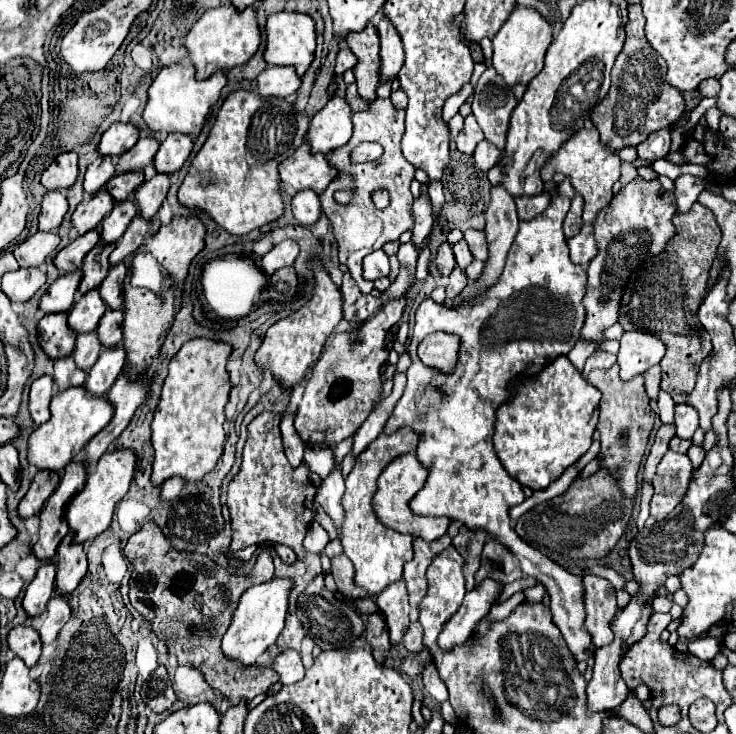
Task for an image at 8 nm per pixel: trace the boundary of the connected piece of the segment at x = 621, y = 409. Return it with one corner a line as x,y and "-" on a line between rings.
613,364
607,370
591,370
585,380
595,388
599,388
603,394
599,402
599,424
597,424
597,430
601,434
601,454
599,454
603,458
601,468
607,468
611,474
617,476
619,488
625,496
635,498
639,464
643,460
645,446
655,422
655,412
649,408
649,398
643,390
643,376
638,375
625,382
619,378
617,364

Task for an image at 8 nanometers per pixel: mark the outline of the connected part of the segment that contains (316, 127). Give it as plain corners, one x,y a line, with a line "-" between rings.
333,96
323,110
315,114
309,126
307,142
311,144
313,152
331,152
337,146
347,144
347,140
353,134
353,124
351,124
351,106
347,104
345,98

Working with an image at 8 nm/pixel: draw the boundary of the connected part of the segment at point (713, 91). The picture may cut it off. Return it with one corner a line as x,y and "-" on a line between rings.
713,78
703,80
699,86
699,92
703,98
715,98
719,94
719,80
713,80

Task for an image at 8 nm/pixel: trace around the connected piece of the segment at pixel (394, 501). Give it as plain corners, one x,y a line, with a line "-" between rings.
409,452
409,454
403,454
399,458
395,458
385,470
383,474
379,476
379,482
377,482
377,492
375,492
375,498
373,498
373,506
375,506
375,512
377,512
377,518
397,530
397,532
403,532
403,534
411,534
413,538
423,538
427,542
433,542
433,540
439,540
451,520
449,518
427,518
427,516
419,516
415,512
411,512
409,508
409,500
423,488
425,484
425,478
427,478
427,468
423,468
423,464
417,460
415,452

